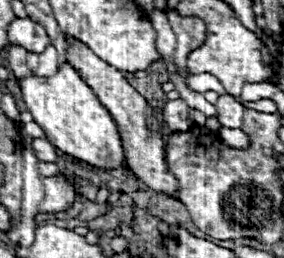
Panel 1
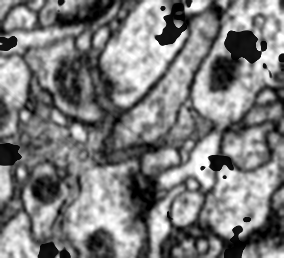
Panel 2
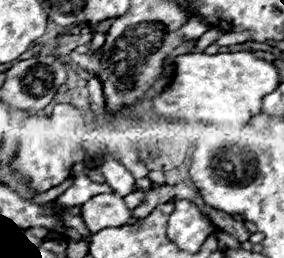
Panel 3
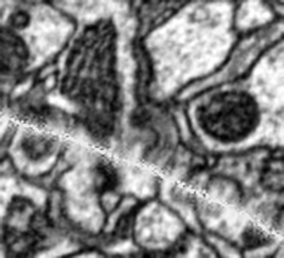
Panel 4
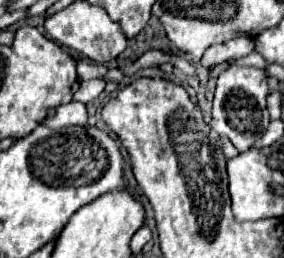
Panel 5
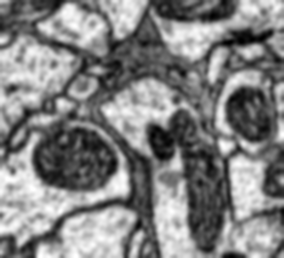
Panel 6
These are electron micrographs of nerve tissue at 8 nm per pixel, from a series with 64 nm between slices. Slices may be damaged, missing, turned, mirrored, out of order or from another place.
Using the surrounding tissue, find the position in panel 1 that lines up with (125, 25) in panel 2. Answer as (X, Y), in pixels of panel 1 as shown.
(38, 117)

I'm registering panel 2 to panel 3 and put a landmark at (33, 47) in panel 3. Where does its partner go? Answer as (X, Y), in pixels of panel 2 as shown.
(16, 171)

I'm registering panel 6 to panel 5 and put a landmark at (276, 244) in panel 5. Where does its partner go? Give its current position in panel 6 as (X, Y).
(272, 243)

